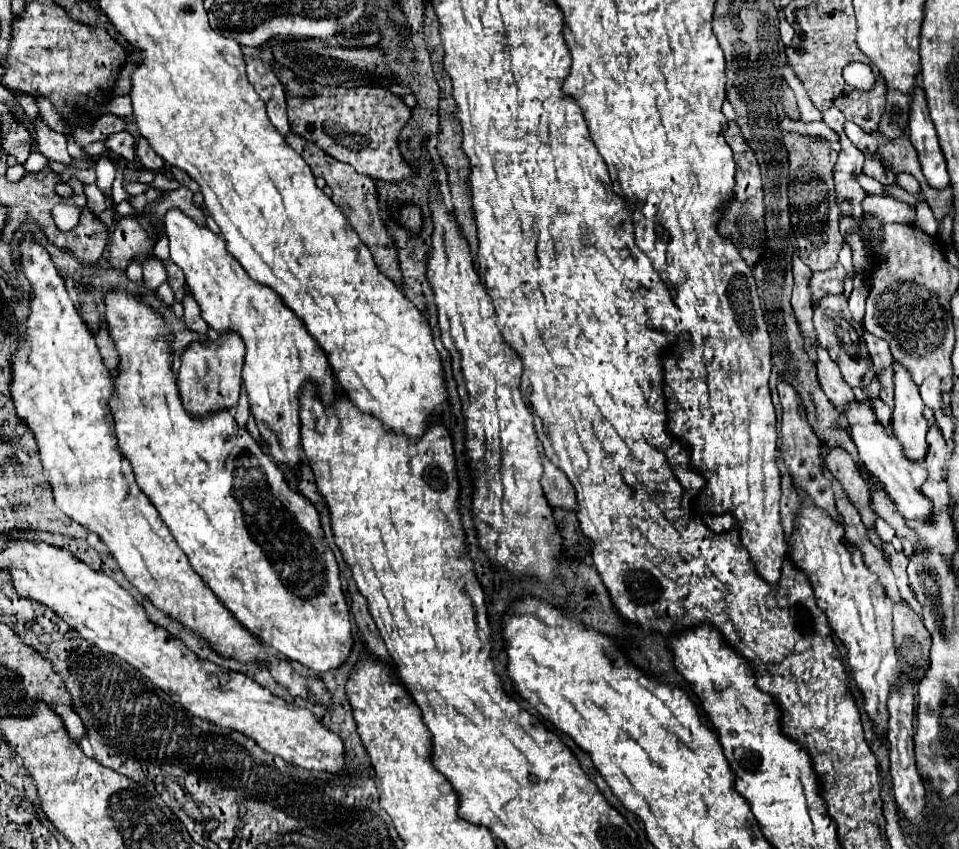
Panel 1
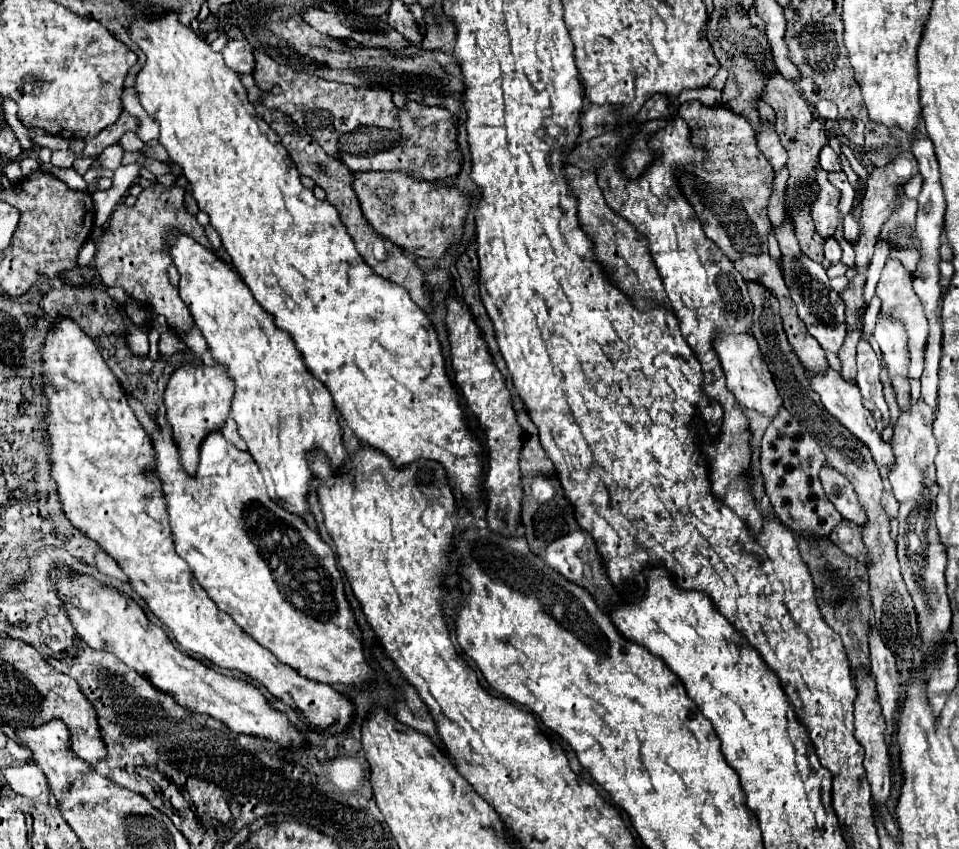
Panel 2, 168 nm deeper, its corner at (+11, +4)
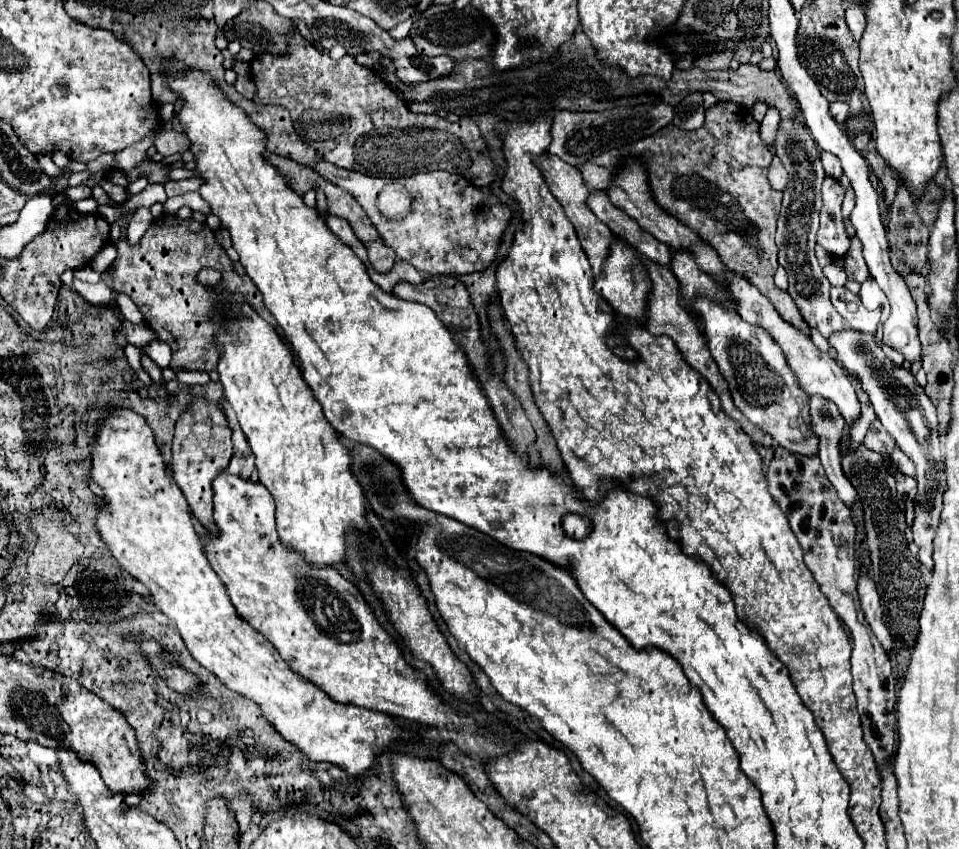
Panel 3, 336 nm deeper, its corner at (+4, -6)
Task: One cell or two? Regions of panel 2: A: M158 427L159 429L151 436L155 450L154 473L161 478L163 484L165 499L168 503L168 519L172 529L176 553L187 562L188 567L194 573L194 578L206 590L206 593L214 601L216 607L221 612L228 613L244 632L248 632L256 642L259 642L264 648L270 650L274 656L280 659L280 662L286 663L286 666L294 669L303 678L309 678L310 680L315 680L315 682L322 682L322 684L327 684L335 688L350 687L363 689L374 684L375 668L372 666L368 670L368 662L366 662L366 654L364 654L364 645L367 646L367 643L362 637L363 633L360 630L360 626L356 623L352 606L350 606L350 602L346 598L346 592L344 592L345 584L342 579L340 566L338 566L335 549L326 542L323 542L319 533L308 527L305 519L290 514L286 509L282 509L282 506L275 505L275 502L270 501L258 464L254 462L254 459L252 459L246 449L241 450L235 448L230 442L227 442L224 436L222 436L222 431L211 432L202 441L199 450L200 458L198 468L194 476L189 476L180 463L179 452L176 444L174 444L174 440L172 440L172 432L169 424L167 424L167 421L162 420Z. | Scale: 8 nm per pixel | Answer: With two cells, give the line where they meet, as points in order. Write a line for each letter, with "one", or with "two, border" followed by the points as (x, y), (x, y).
A: one

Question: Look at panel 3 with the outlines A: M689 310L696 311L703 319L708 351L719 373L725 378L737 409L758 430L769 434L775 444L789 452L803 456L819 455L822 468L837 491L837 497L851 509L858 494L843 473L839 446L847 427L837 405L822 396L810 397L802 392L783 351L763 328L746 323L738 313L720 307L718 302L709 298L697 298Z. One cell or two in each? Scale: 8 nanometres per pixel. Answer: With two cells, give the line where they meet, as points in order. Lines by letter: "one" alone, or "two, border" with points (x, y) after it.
A: two, border (810, 397), (810, 427), (817, 441), (818, 454)

